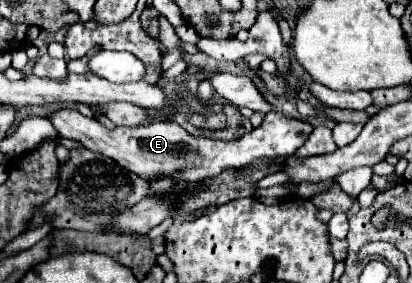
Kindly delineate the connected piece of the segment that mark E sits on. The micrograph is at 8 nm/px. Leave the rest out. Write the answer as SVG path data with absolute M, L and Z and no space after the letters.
M59 110L49 120L57 128L59 136L75 140L87 150L95 150L103 156L113 158L117 164L129 168L141 178L171 178L175 182L199 182L203 178L215 178L227 168L243 168L257 158L293 156L313 130L311 124L297 118L287 118L279 112L269 112L259 128L233 142L217 142L203 136L191 136L173 122L151 122L135 128L107 130L95 118L85 118L75 110Z

